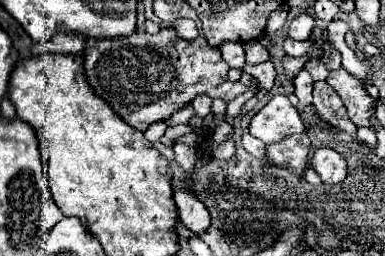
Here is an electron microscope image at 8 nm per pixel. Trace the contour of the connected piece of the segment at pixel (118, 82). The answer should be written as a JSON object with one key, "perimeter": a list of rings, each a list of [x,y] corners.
{"perimeter":[[[164,27],[158,35],[134,33],[116,39],[88,39],[84,47],[84,75],[88,85],[138,131],[146,131],[150,123],[168,119],[196,95],[232,101],[246,93],[248,87],[244,83],[226,79],[228,69],[220,49],[210,47],[202,31],[194,41],[186,41],[172,27]]]}

